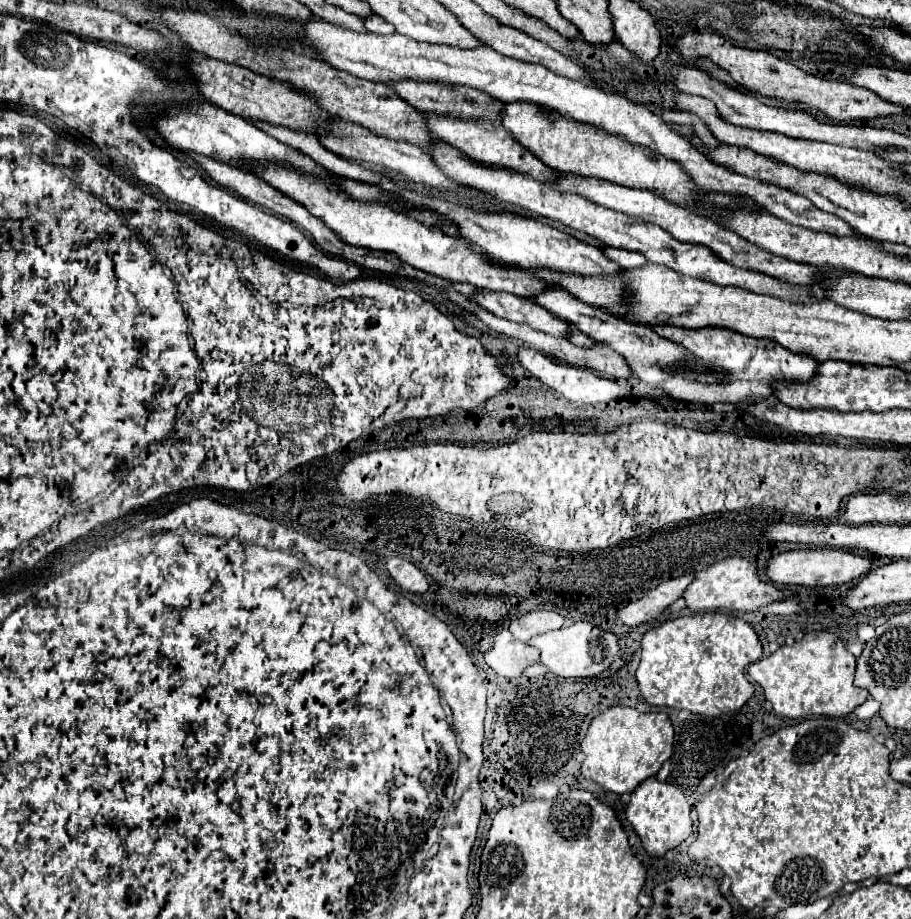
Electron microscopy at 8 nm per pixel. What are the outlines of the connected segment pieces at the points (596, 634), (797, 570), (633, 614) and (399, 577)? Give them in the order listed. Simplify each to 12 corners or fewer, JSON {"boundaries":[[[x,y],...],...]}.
{"boundaries":[[[575,622],[527,642],[561,678],[597,676],[617,636]],[[839,548],[781,552],[765,574],[783,586],[837,586],[871,570]],[[685,574],[629,602],[617,620],[637,626],[655,620],[683,596],[693,576]],[[389,558],[391,578],[407,592],[423,594],[429,584],[403,558]]]}

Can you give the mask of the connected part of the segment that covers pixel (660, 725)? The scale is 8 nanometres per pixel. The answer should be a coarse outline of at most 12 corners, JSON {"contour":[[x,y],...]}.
{"contour":[[665,712],[595,716],[583,778],[633,792],[673,754]]}

